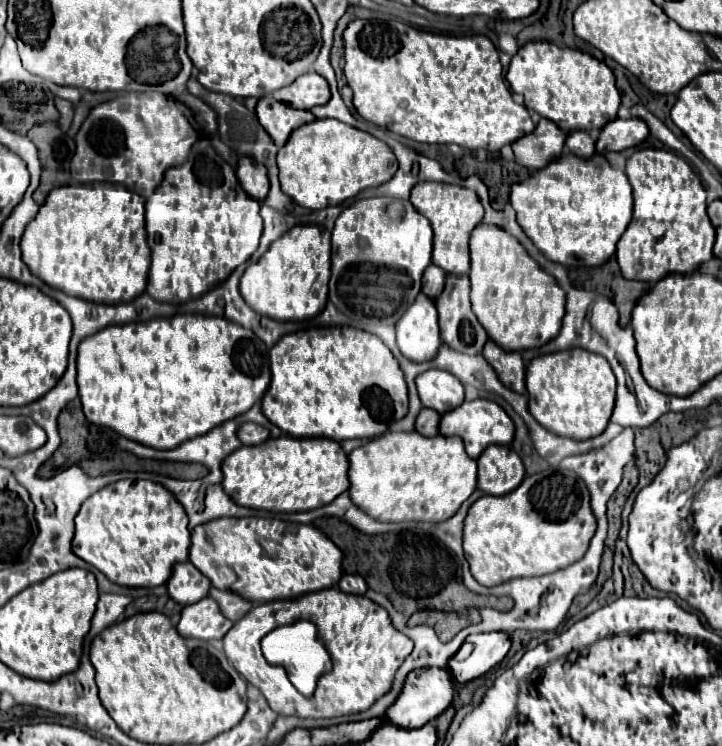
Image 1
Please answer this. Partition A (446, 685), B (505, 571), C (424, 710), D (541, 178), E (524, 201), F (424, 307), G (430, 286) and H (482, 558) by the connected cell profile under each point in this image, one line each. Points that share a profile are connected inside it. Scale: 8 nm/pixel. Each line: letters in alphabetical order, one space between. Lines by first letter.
A C
B H
D E
F
G

